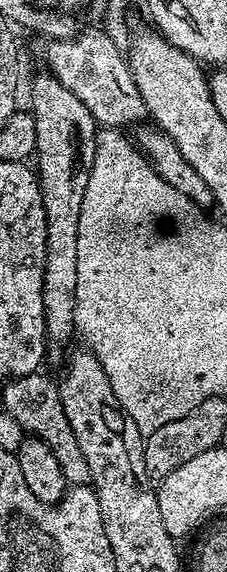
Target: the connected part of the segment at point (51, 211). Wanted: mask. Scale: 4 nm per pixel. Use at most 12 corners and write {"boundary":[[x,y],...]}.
{"boundary":[[33,79],[50,360],[75,339],[79,209],[99,124]]}

